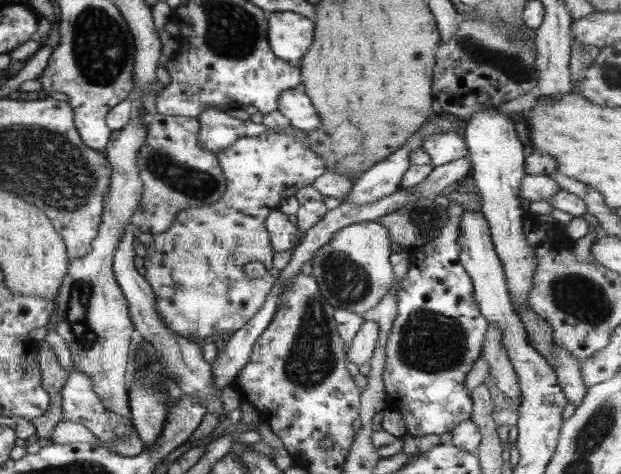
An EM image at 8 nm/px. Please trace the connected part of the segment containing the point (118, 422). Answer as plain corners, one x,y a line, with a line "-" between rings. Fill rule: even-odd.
71,368
70,375
68,375
68,381
64,385
64,389
61,391
61,406
62,416
64,420
79,423
87,427
98,439
104,443
112,442
116,436
124,436
128,432
132,432
133,424
129,417
122,417
122,415
116,415
116,413
110,413
98,393
94,393
92,389
92,383
90,377
78,369

